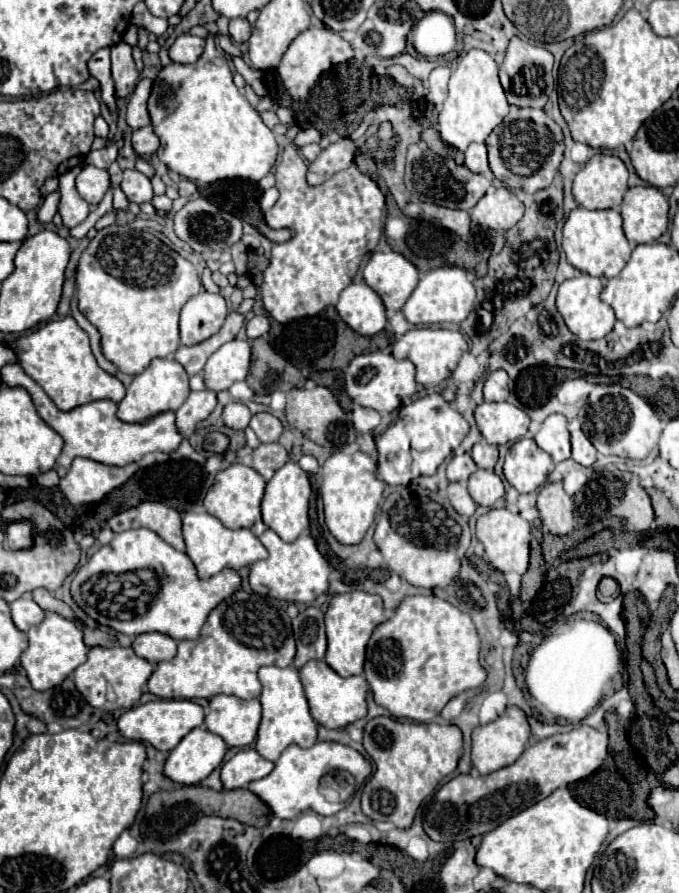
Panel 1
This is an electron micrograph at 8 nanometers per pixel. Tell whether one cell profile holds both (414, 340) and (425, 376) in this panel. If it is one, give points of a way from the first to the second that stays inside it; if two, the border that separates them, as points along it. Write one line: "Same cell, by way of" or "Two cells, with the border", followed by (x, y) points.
Same cell, by way of (433, 357)

